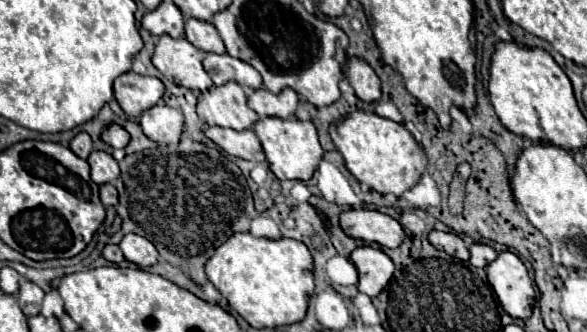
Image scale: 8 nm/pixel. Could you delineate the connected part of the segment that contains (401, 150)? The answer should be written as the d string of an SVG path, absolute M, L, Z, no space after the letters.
M356 110L348 114L344 120L330 126L330 136L334 146L342 152L346 168L352 172L352 176L380 194L402 196L404 190L412 188L420 180L422 172L428 166L424 150L418 146L406 126L382 118L374 112Z

